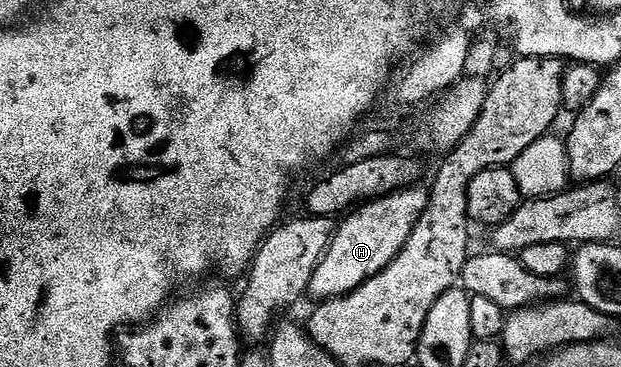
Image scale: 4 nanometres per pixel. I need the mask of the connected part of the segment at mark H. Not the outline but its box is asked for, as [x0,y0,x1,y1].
[308,183,429,302]

